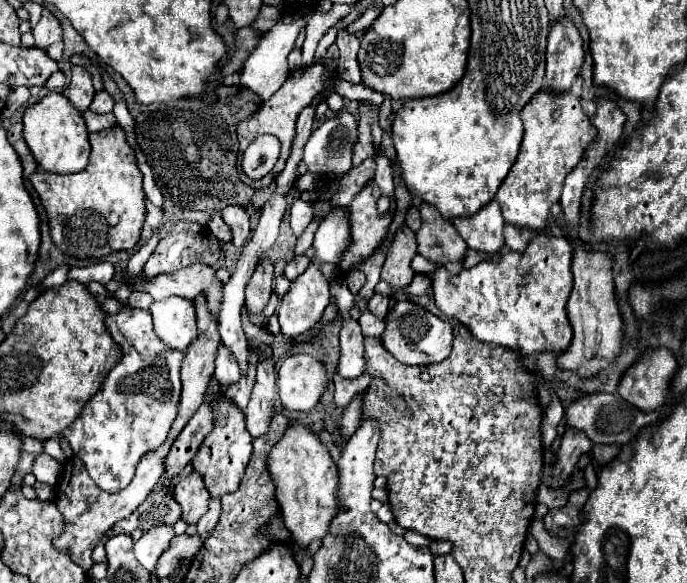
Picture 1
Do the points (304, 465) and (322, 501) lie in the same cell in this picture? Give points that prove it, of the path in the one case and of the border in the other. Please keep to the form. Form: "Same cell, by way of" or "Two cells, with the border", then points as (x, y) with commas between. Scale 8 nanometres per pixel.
Same cell, by way of (323, 500)

